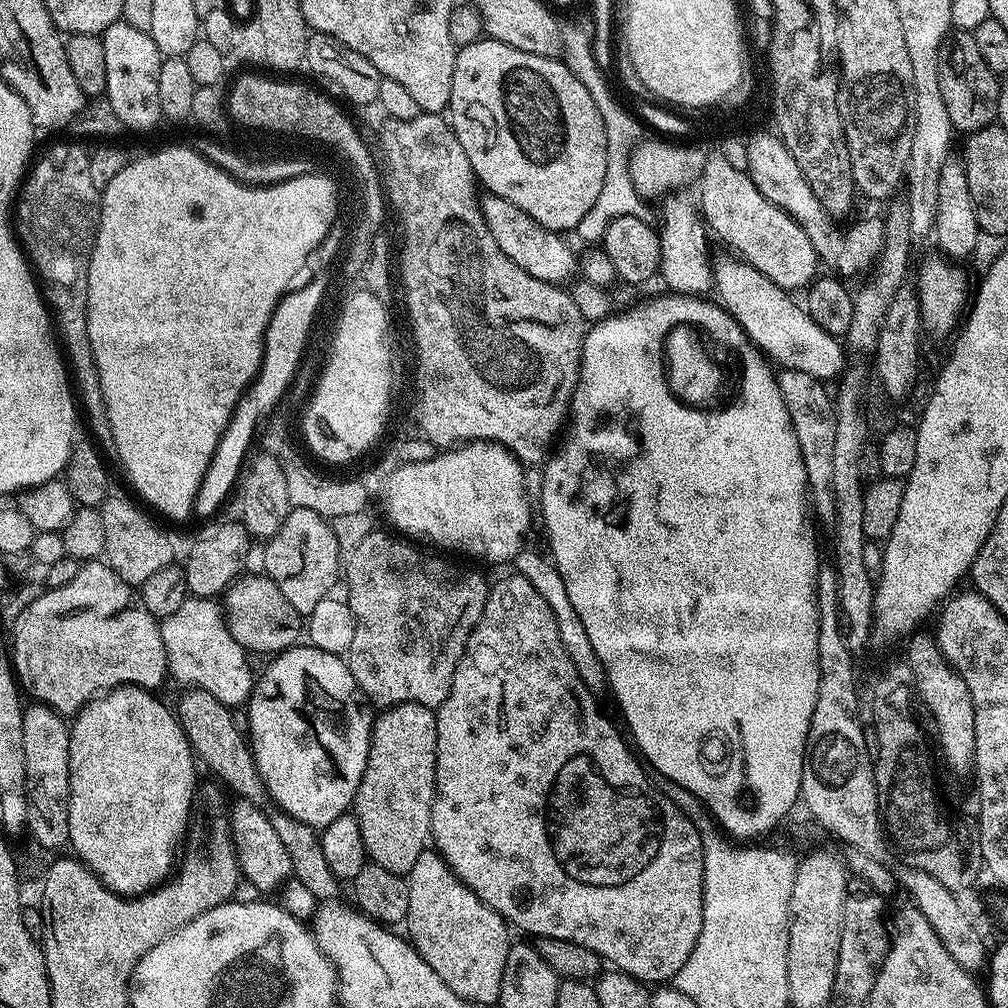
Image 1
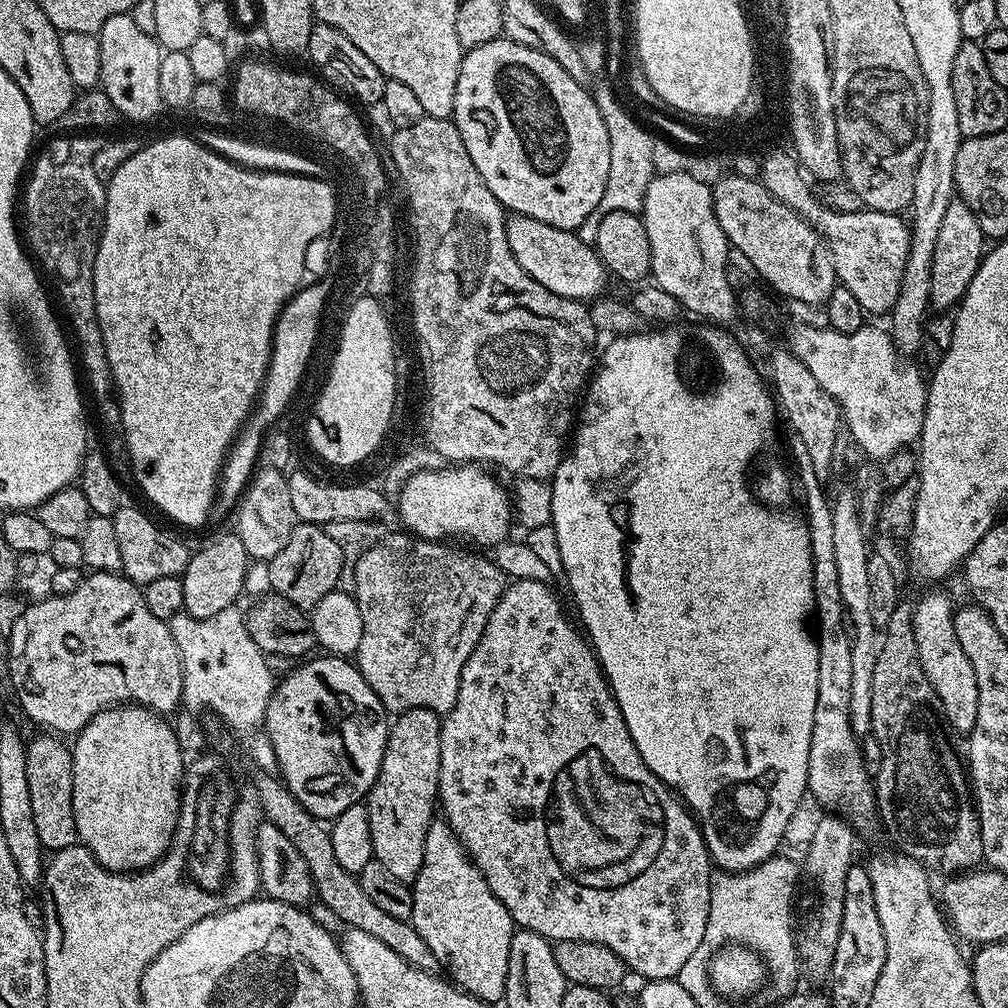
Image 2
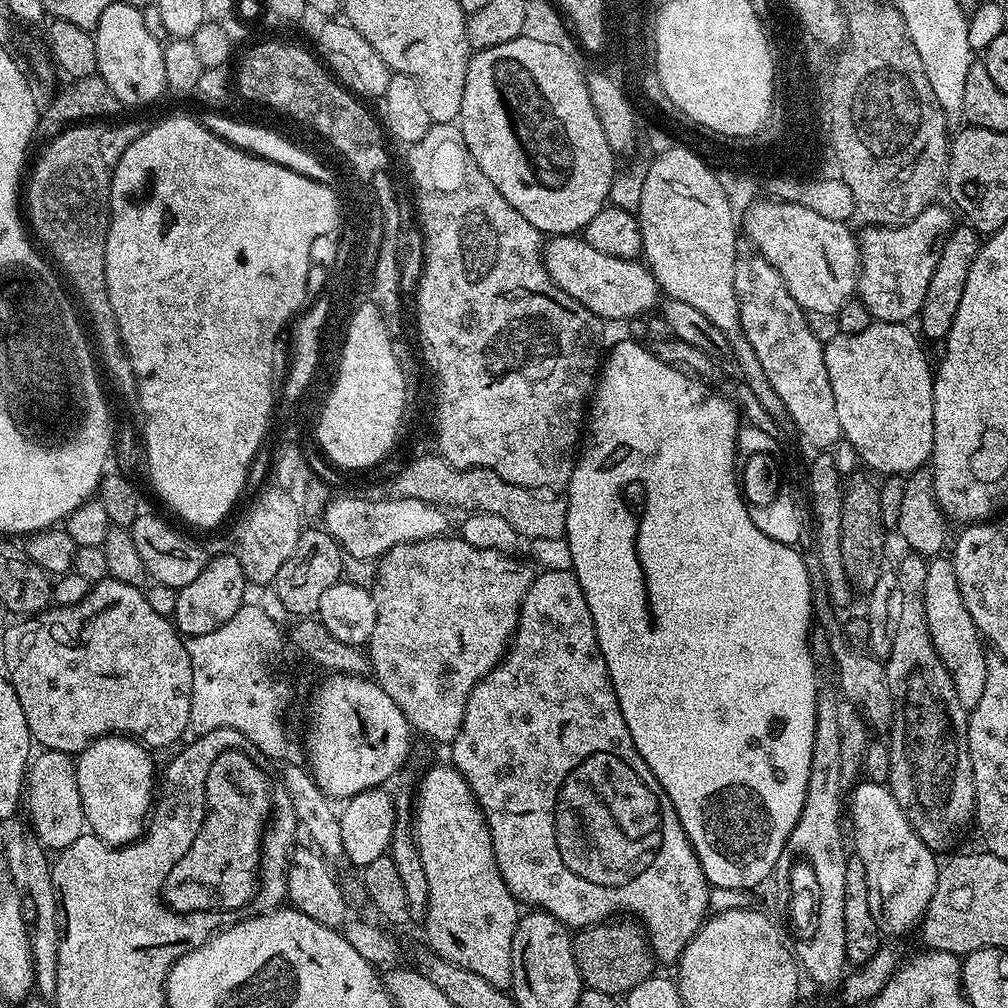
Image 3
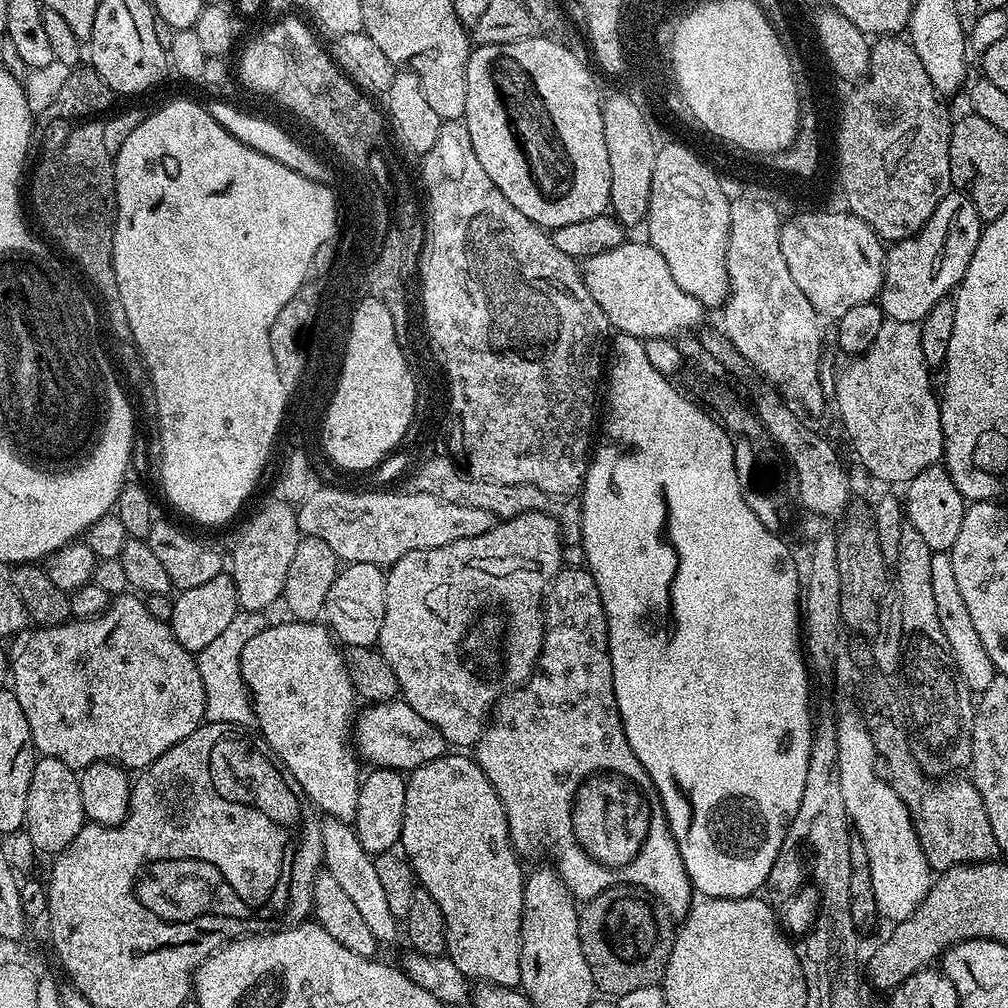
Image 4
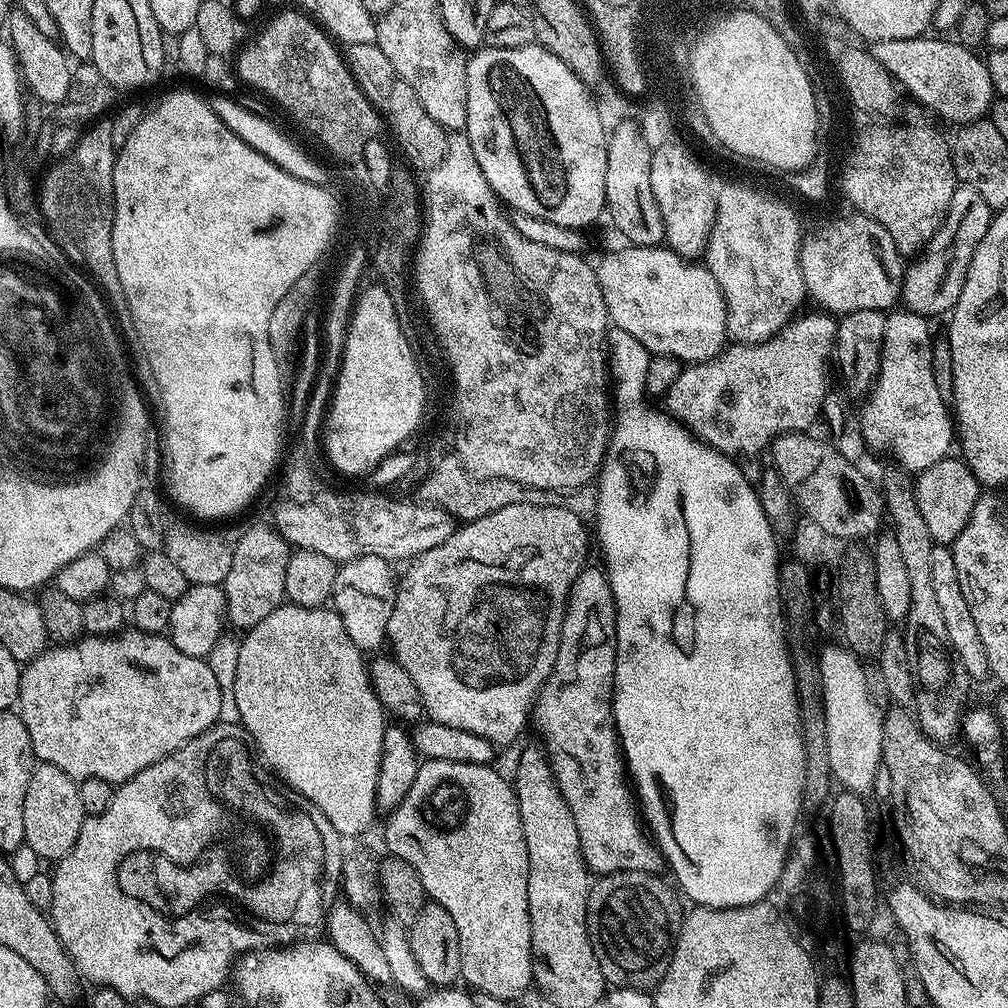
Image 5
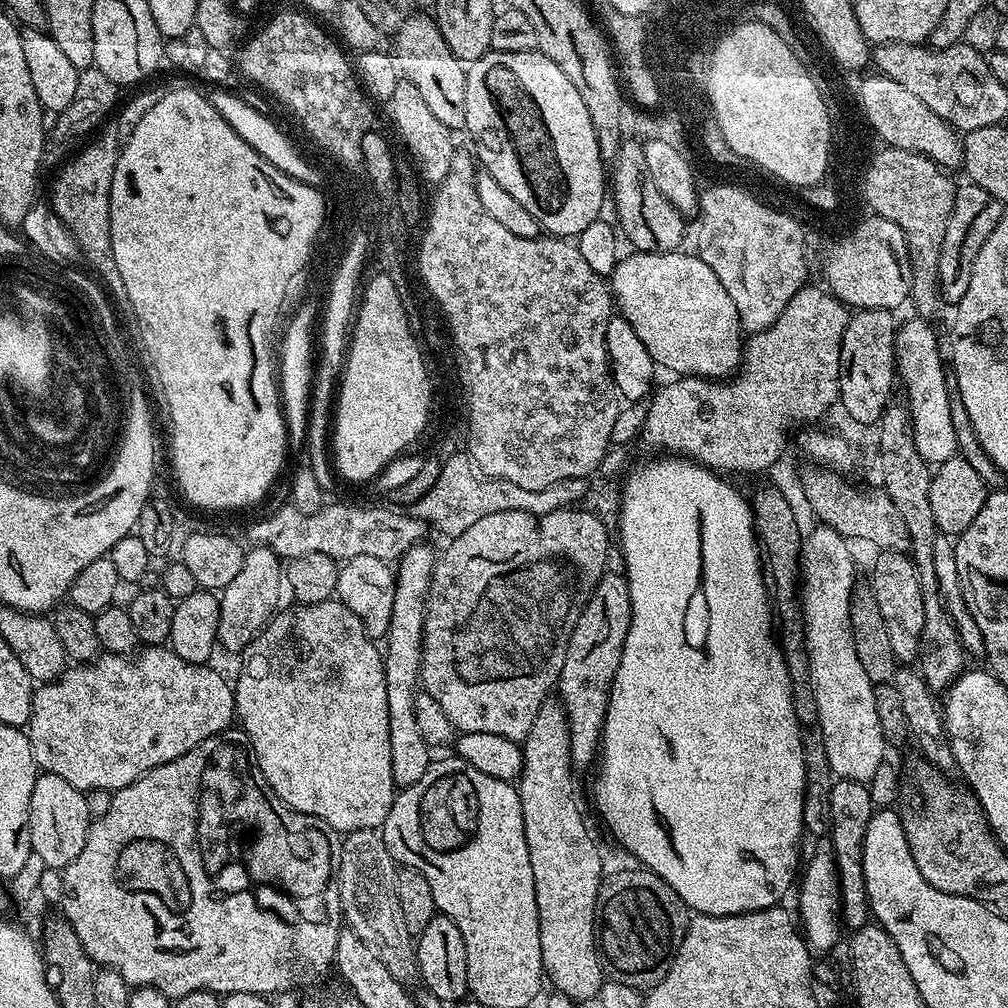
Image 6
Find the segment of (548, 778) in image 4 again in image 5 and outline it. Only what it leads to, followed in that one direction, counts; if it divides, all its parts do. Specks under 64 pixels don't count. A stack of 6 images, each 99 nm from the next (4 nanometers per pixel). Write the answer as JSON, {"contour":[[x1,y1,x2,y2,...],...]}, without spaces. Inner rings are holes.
{"contour":[[581,568,570,590,568,605,564,608,556,665,533,703,530,724,544,739,543,751,574,820,580,839,580,853,588,868,596,874,656,874,661,871,662,857,653,837,646,831,626,771,616,719,612,713,612,687,616,673,616,607,608,577,597,568]]}

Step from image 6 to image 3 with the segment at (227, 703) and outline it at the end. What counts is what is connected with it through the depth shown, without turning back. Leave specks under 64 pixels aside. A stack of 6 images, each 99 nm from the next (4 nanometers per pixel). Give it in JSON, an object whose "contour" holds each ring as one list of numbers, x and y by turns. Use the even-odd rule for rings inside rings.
{"contour":[[107,578,93,583,89,587,86,598,74,606,52,606,47,612,40,612,37,616,29,616,19,621,17,628,8,632,4,640,4,664,9,682,14,686,18,694,18,702,22,702,22,714,26,714,28,729,33,741,41,749,50,752,66,752,79,754,86,746,90,746,93,740,100,736,119,734,131,736,140,741,145,748,168,748,180,735,189,731,191,722,191,691,194,683,194,670,191,669,190,654,179,632,176,631,175,623,169,617,158,615,150,607,147,595,141,589,130,586,121,580]]}

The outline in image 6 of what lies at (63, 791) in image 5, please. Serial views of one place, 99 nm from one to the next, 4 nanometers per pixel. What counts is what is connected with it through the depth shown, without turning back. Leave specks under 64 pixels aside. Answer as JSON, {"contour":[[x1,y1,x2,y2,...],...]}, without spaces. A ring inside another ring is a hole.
{"contour":[[41,771,34,782,34,790,30,794,30,842,32,850,42,858,45,868,63,870,78,854,82,854,82,846,86,846,88,828,92,825,93,816,86,806,85,793,79,792,66,778,58,778,58,774]]}

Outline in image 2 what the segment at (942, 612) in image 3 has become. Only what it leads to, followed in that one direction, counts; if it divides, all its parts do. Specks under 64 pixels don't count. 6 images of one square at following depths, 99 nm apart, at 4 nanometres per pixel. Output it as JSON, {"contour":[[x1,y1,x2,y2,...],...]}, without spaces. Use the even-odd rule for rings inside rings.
{"contour":[[928,592,920,601,915,601,912,629,920,665,928,675,932,689,936,691,936,699,947,727,953,733,971,733,978,718,978,678,974,678,974,666,970,666,966,650,962,650,958,634,954,634,954,603,952,604,951,598,944,592]]}

